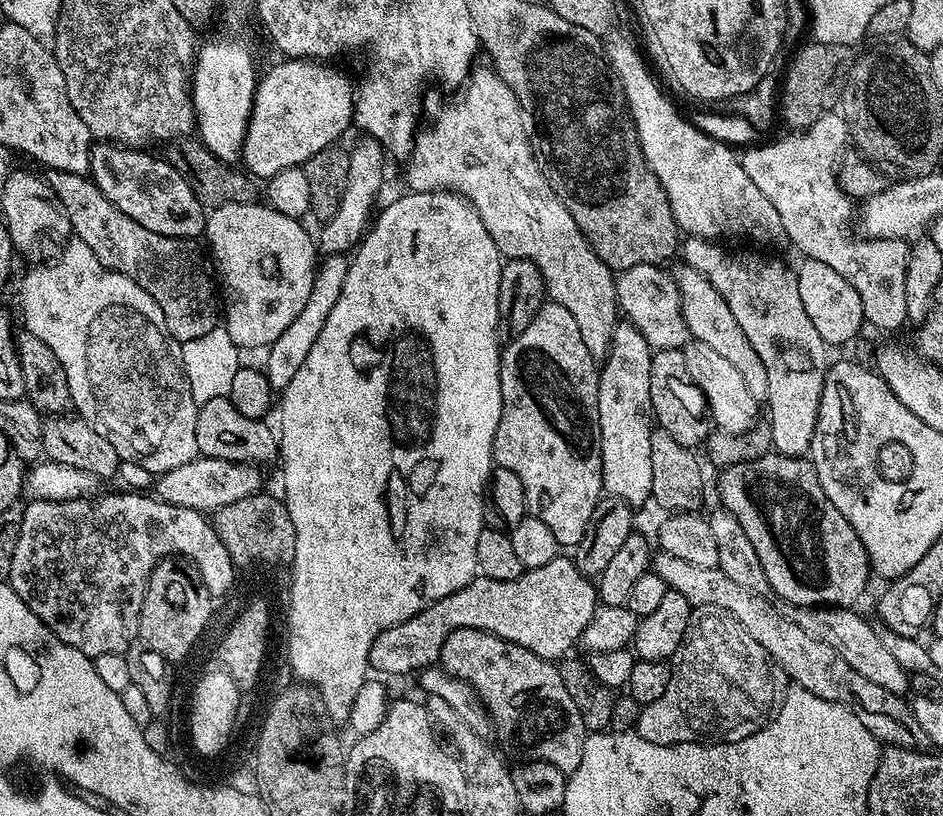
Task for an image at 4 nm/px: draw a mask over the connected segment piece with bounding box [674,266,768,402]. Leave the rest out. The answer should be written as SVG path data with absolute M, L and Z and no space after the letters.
M680 266L680 269L674 272L674 279L681 296L682 324L683 327L688 327L689 337L698 342L706 342L706 346L717 354L722 354L722 358L728 359L730 366L735 366L738 374L742 374L742 378L746 381L746 390L750 390L752 397L758 402L767 401L766 368L758 358L758 354L754 352L749 339L742 332L742 327L735 321L722 294L714 288L704 274L694 268Z

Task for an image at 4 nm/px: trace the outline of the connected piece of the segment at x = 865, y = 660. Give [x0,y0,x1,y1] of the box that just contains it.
[779,603,909,696]

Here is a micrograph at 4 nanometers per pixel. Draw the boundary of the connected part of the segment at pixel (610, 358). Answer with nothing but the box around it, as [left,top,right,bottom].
[598,323,654,506]

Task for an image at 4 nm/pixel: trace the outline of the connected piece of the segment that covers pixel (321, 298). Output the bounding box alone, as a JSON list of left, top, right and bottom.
[262,254,349,390]

